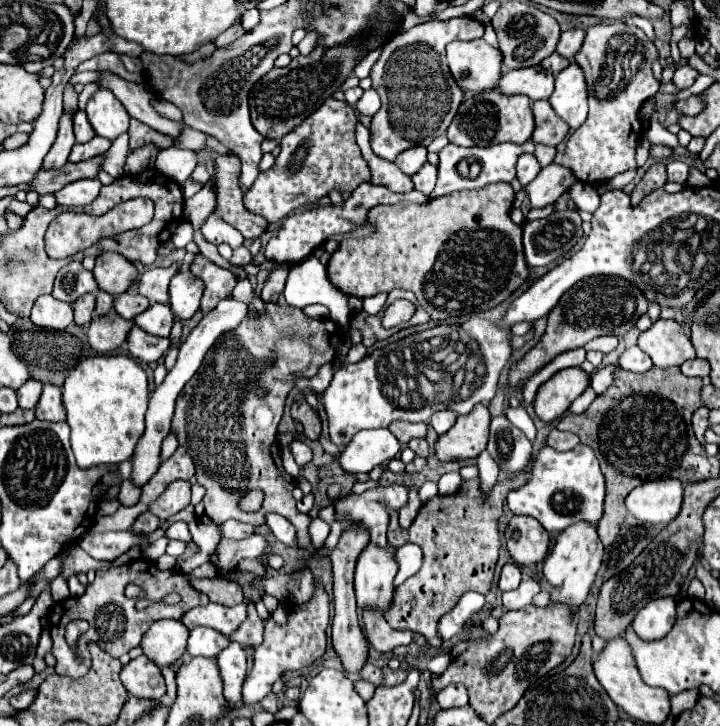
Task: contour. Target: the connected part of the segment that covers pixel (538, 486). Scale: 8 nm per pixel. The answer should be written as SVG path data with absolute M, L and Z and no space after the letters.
M546 445L534 457L530 479L520 489L510 491L506 501L508 501L508 507L514 515L530 515L530 517L538 519L544 525L544 529L548 529L548 531L564 531L568 525L572 525L580 519L590 521L590 523L598 523L600 513L602 513L602 503L604 503L604 491L606 491L604 489L604 475L600 471L596 455L592 453L592 447L576 445L574 449L560 453L560 451L554 451L552 447Z

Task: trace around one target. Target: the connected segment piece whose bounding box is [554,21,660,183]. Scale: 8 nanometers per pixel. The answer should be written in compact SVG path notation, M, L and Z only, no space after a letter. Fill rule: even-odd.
M608 21L592 25L586 31L584 45L574 61L586 77L590 113L586 123L568 139L566 151L556 155L554 163L570 167L580 181L600 183L628 169L636 169L636 145L642 137L638 111L660 89L660 81L652 73L652 65L658 61L658 49L636 25Z

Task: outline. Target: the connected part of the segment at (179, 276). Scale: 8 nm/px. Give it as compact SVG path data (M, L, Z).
M178 271L170 281L170 307L178 319L190 319L198 307L202 297L202 281L192 277L190 271Z

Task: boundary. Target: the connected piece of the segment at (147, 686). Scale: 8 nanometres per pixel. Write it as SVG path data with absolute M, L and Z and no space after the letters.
M140 655L132 659L128 665L124 665L120 673L120 681L134 697L160 699L166 693L160 667L154 661L150 661L146 655Z

